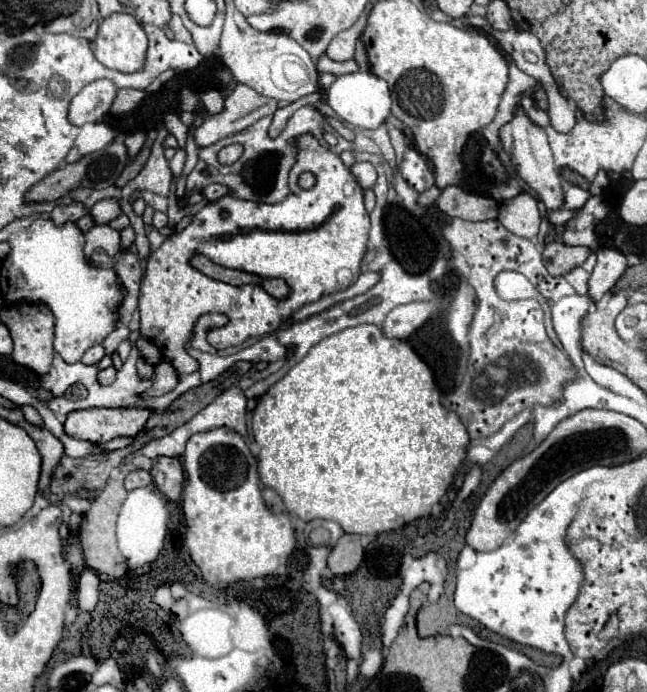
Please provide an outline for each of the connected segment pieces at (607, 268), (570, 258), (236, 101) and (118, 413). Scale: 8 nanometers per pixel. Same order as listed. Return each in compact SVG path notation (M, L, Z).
M599 249L597 251L597 265L589 277L589 297L597 303L609 289L619 281L625 273L627 261L625 255L615 249Z
M549 243L543 249L543 261L553 277L561 277L579 267L591 251L585 247L567 247L563 243Z
M237 85L225 99L225 109L219 115L207 115L205 123L193 131L199 147L209 147L219 139L245 131L259 119L275 113L275 99L259 95L247 85Z
M83 409L69 413L65 431L71 437L91 443L105 443L115 437L137 437L145 431L153 409Z

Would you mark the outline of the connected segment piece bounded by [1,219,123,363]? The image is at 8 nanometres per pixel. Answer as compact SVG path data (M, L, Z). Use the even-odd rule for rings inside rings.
M37 219L29 229L13 235L9 245L11 253L1 275L5 275L5 281L11 279L13 293L1 293L5 303L47 303L55 315L55 351L69 363L79 361L91 345L103 343L117 319L113 311L123 299L123 291L115 285L113 259L101 253L97 255L99 267L87 265L83 257L85 239L77 225L55 227L51 219Z

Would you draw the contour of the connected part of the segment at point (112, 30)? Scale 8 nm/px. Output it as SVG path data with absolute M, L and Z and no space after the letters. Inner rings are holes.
M111 13L101 21L93 47L105 67L131 73L143 67L147 37L131 13Z

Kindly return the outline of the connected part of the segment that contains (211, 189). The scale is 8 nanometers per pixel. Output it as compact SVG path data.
M217 183L207 185L207 187L201 189L201 195L203 195L207 201L217 201L217 199L221 199L225 193L229 193L229 189L223 187L223 185L217 185Z

